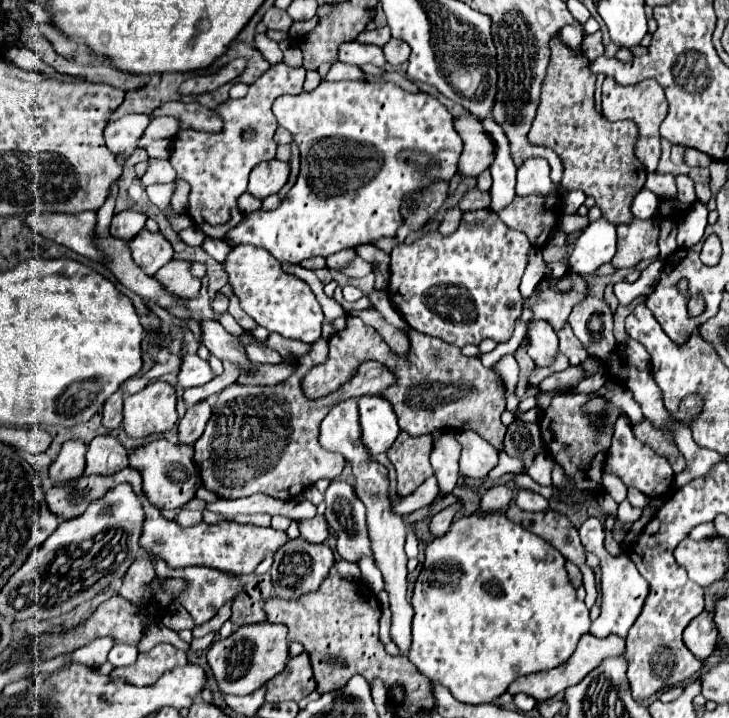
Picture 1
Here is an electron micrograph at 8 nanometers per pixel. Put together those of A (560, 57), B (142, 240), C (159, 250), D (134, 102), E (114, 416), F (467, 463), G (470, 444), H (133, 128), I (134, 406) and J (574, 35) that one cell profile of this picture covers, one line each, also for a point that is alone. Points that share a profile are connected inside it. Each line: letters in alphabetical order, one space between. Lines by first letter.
A
B C
D
E
F G
H
I
J

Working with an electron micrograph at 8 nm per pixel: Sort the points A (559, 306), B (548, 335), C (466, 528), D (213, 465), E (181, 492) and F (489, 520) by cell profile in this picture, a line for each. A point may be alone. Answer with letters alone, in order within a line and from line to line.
A
B
C F
D
E

